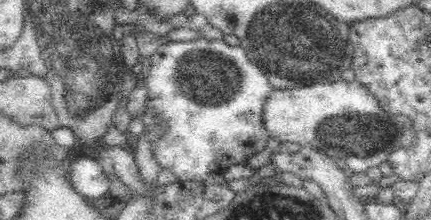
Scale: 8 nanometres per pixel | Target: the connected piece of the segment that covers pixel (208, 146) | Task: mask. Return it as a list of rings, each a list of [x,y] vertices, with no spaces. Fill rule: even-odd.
[[[200,37],[196,40],[189,41],[174,41],[161,45],[158,51],[151,55],[152,63],[149,70],[148,81],[148,101],[146,101],[147,108],[158,109],[158,114],[166,118],[168,122],[168,131],[166,135],[162,136],[156,143],[156,158],[158,158],[158,164],[160,168],[168,168],[176,174],[178,180],[183,181],[203,181],[210,173],[223,173],[227,168],[232,165],[245,164],[246,159],[266,149],[268,145],[268,139],[271,138],[270,132],[266,129],[264,124],[264,107],[266,107],[266,101],[268,101],[270,95],[274,93],[275,88],[270,84],[269,79],[265,76],[265,73],[259,66],[252,63],[249,60],[249,56],[246,55],[245,49],[242,46],[230,46],[227,45],[224,40],[208,40]]]

